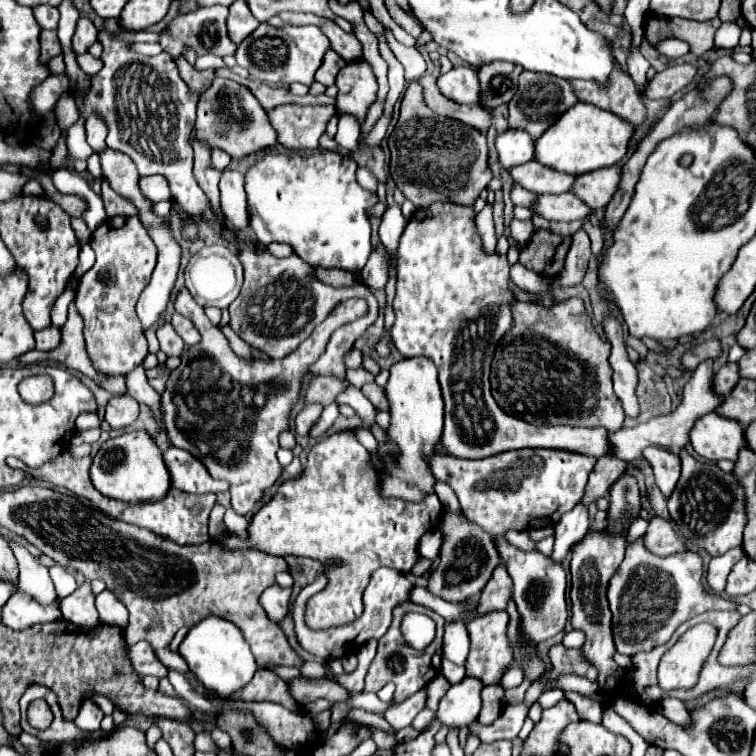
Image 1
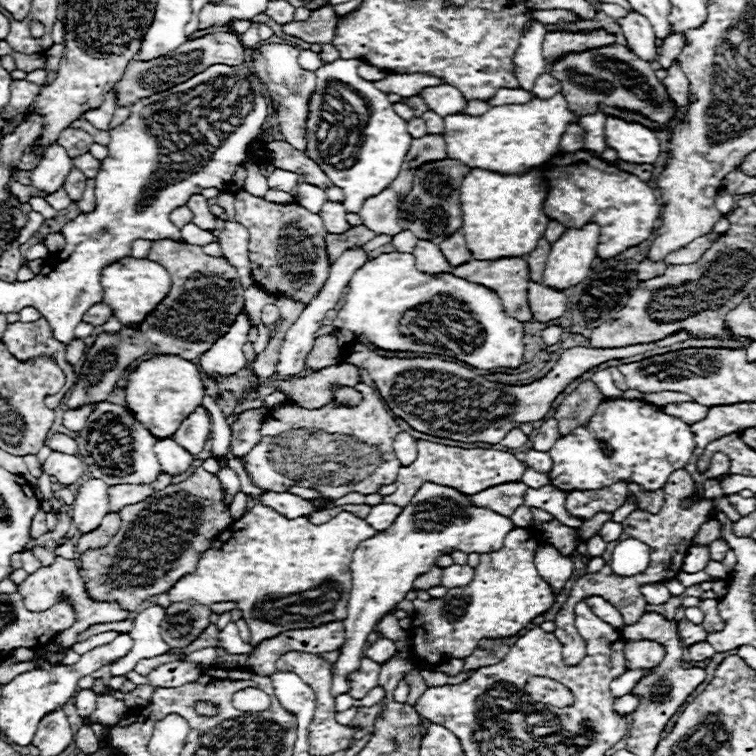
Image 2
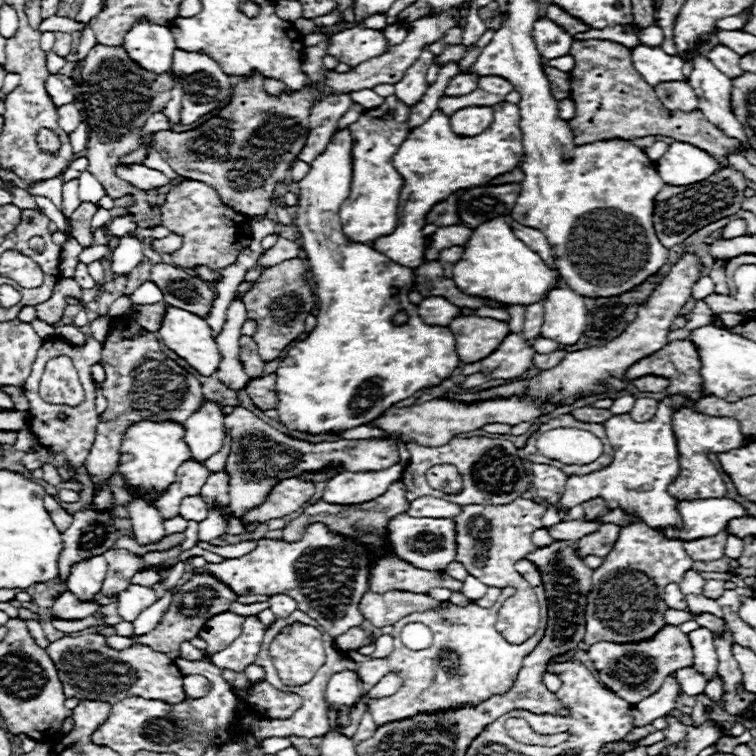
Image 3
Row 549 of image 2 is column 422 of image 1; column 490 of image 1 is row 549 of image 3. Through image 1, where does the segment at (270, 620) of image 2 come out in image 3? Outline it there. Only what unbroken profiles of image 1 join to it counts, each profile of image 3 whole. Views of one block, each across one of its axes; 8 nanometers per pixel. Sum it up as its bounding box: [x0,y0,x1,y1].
[198,514,456,638]

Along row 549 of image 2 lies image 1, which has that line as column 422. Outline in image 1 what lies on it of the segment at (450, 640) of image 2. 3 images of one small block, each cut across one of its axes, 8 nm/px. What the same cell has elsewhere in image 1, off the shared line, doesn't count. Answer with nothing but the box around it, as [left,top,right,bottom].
[222,430,442,630]

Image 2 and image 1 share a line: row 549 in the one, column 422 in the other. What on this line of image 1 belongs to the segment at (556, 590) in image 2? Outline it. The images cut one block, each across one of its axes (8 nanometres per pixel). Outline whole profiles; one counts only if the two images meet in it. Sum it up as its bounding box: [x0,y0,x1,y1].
[418,528,442,560]

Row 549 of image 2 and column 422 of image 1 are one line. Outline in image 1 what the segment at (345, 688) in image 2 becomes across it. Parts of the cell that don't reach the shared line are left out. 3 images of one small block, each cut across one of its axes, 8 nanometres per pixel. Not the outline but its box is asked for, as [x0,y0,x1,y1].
[370,358,444,502]

